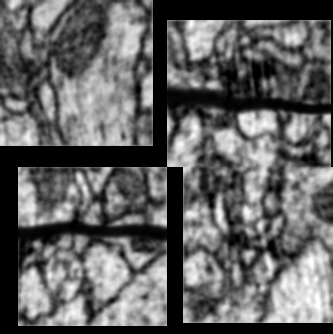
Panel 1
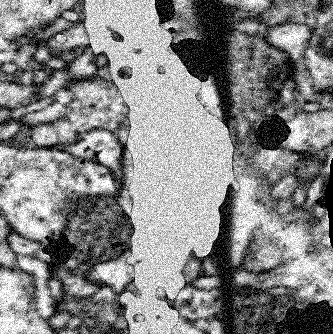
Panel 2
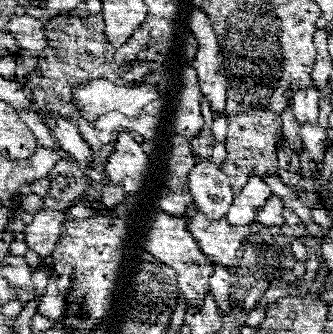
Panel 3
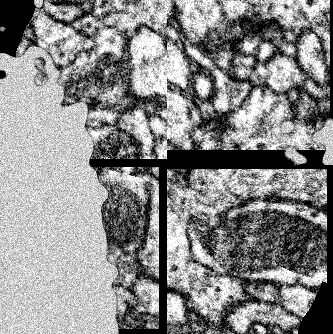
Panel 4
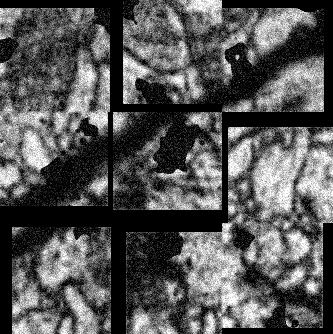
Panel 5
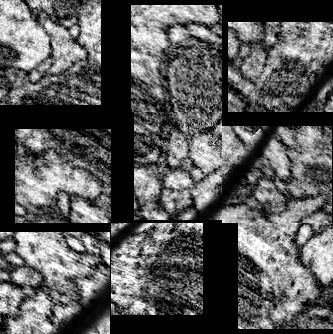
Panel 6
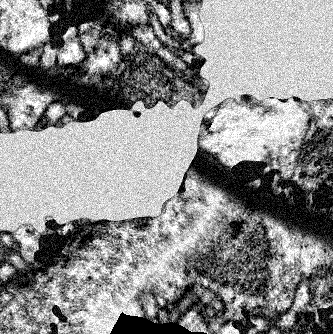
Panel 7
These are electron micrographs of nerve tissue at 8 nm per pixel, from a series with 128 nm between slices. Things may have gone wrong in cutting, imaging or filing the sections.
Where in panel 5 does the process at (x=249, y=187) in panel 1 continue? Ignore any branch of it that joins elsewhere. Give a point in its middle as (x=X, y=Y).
(x=269, y=241)

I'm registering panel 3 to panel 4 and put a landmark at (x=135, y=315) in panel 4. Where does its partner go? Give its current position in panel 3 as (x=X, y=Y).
(x=253, y=253)

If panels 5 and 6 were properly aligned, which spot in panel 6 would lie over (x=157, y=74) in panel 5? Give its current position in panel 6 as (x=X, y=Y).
(x=210, y=117)

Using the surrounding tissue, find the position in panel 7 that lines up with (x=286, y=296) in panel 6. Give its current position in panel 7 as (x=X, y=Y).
(x=295, y=246)

